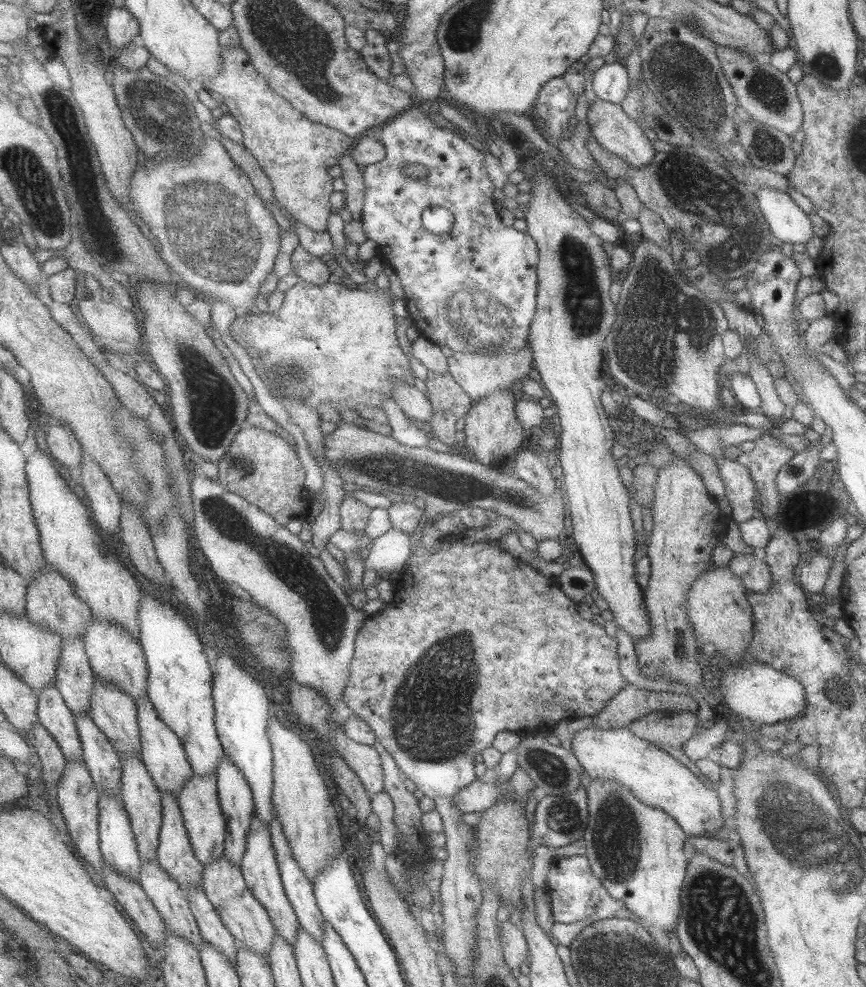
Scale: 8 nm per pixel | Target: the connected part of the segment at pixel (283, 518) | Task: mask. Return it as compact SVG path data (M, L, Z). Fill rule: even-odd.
M248 426L238 432L230 451L219 464L218 481L251 504L270 513L283 527L291 520L307 518L313 503L312 494L305 486L305 468L299 454L287 437L264 428Z

